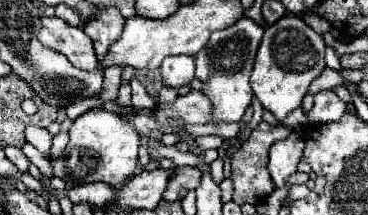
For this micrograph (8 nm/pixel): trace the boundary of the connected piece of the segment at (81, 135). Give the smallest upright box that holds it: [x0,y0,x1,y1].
[52,108,140,188]

